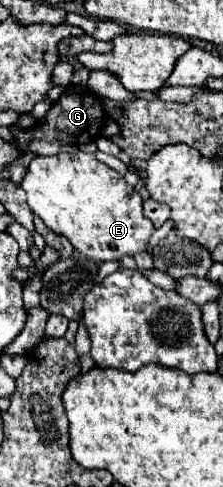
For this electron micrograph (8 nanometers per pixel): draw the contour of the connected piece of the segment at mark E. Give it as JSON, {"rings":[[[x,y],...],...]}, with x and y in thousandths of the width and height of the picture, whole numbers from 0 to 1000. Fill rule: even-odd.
{"rings":[[[350,308],[350,312],[278,312],[260,320],[152,320],[90,382],[117,390],[126,423],[143,427],[152,439],[179,444],[224,472],[242,472],[269,485],[296,485],[350,517],[368,517],[395,530],[422,530],[430,538],[547,534],[556,526],[646,517],[664,489],[691,476],[691,460],[637,439],[628,398],[592,382],[574,382],[529,353],[439,333],[422,316]]]}

